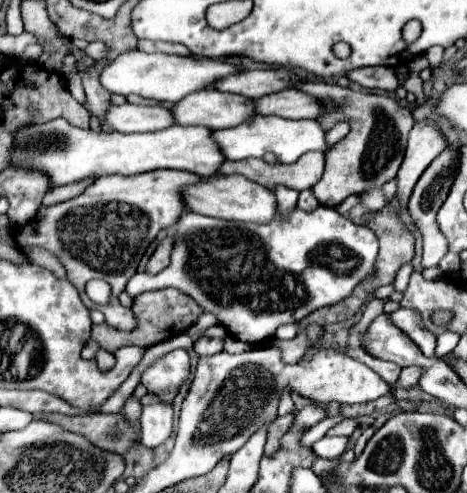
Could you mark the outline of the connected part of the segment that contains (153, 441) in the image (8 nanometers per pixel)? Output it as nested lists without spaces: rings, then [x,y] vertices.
[[[150,404],[142,408],[140,442],[148,448],[158,448],[172,434],[172,408],[168,404]]]

